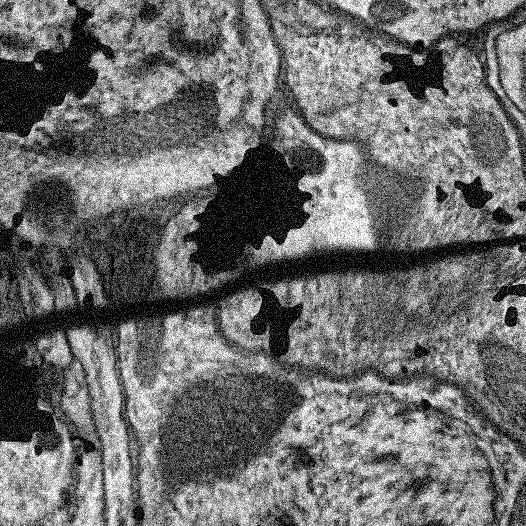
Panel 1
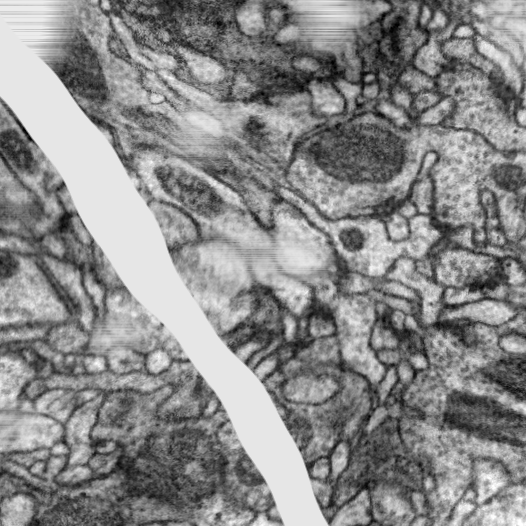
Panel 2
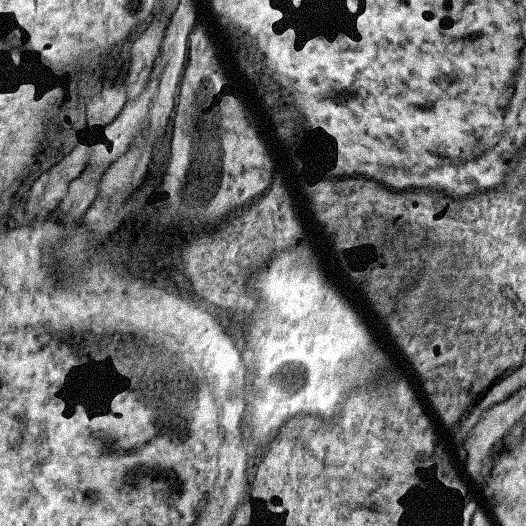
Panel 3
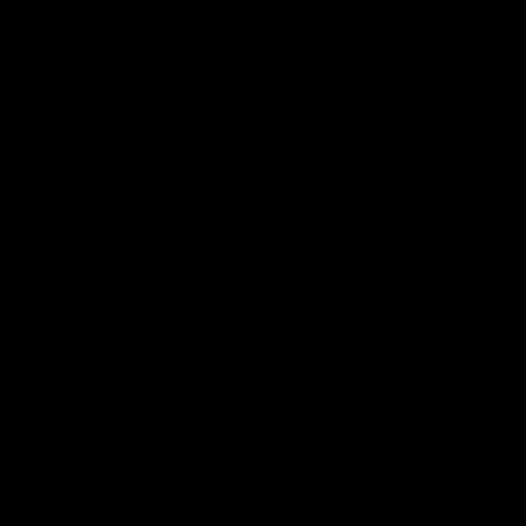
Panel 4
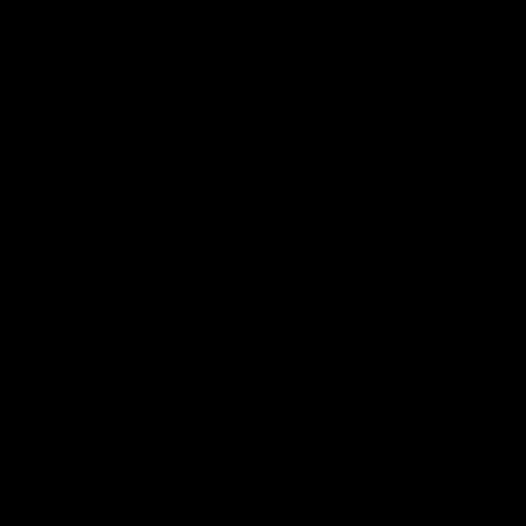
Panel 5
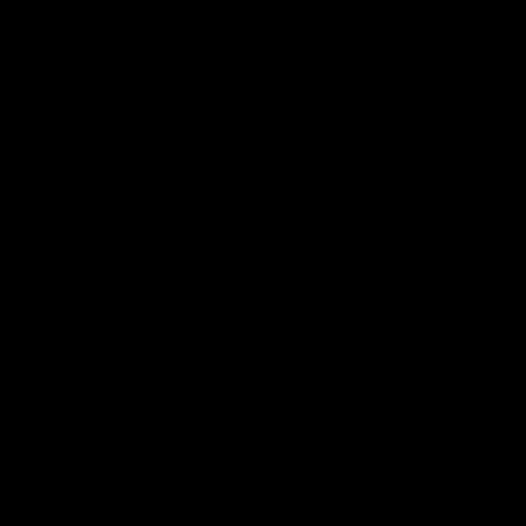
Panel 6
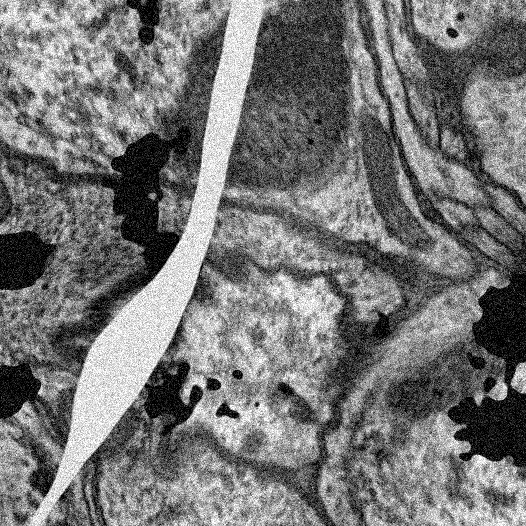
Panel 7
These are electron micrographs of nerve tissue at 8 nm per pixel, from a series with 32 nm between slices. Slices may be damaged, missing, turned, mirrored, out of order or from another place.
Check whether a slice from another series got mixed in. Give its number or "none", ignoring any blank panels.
2

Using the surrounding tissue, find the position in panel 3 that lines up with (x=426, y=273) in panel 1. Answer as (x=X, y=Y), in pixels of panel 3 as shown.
(x=418, y=280)

